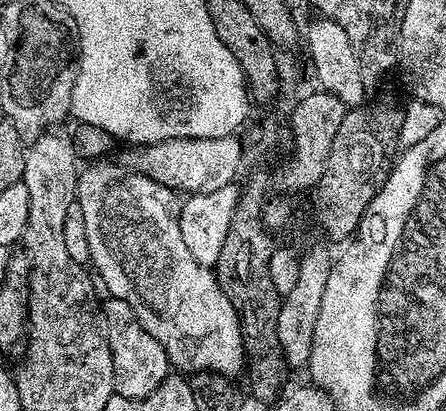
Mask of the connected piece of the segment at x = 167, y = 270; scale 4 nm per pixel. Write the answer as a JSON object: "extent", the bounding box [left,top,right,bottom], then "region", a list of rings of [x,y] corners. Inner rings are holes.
{"extent":[76,160,246,379],"region":[[[100,160],[89,165],[92,166],[89,170],[81,169],[76,183],[78,205],[82,208],[82,216],[86,216],[86,236],[92,253],[90,266],[95,277],[102,286],[104,281],[111,297],[126,300],[126,304],[136,310],[142,328],[146,328],[146,332],[150,332],[150,336],[162,344],[169,367],[176,369],[177,366],[180,369],[177,371],[188,376],[207,372],[225,374],[227,378],[235,379],[236,374],[243,375],[246,351],[240,314],[234,304],[230,304],[226,292],[222,292],[215,273],[194,260],[186,248],[179,227],[182,202],[177,191],[127,170],[123,164],[111,166],[110,163]]]}

